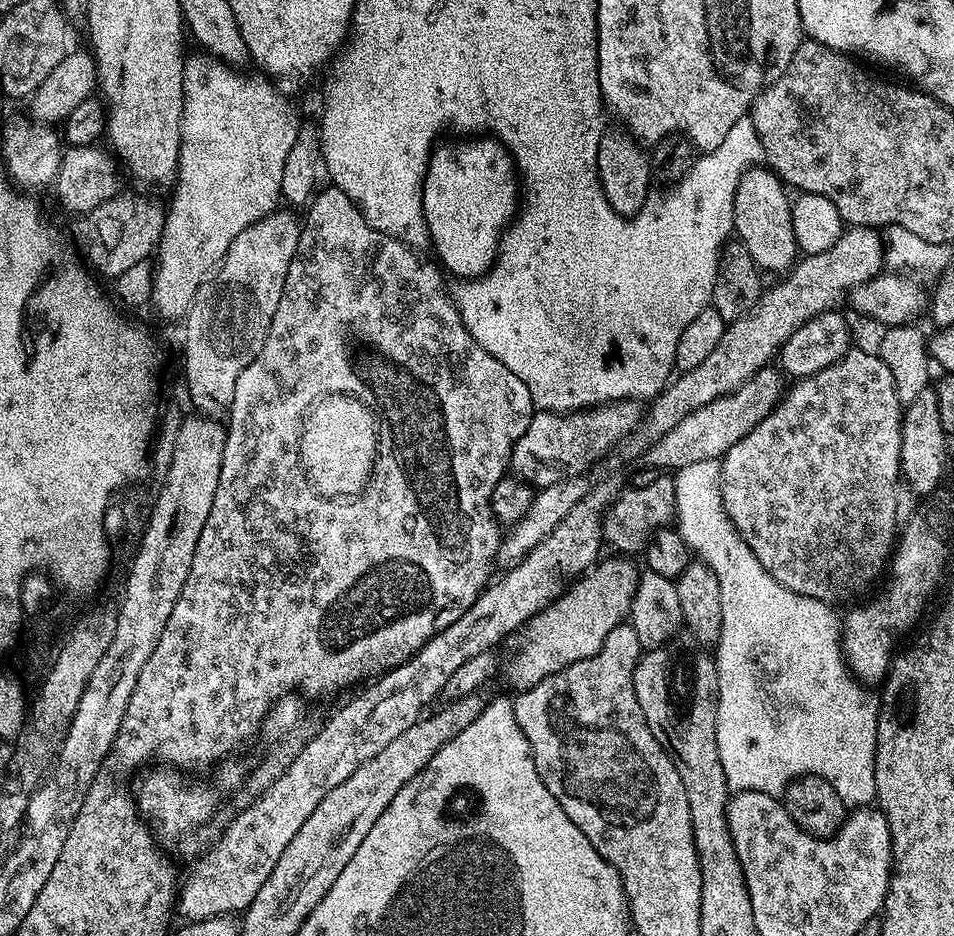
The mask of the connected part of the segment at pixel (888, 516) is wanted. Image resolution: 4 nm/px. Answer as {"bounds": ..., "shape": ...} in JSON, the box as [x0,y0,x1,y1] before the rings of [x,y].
{"bounds":[720,346,902,606],"shape":[[[859,346],[849,348],[848,353],[838,362],[826,366],[813,376],[805,376],[797,379],[796,384],[785,391],[776,409],[746,438],[734,442],[730,450],[720,460],[720,489],[722,490],[722,502],[730,522],[738,530],[738,534],[750,546],[754,552],[754,558],[762,562],[764,569],[772,575],[782,586],[794,590],[798,594],[806,594],[810,598],[818,598],[822,602],[833,606],[839,606],[843,600],[852,600],[855,596],[860,596],[872,584],[872,579],[880,572],[880,567],[885,567],[886,561],[894,551],[894,541],[897,539],[896,531],[898,525],[895,520],[895,511],[898,508],[898,500],[901,497],[902,477],[900,474],[900,451],[902,450],[902,430],[900,422],[902,419],[902,405],[894,378],[882,362],[875,351],[863,352]]]}

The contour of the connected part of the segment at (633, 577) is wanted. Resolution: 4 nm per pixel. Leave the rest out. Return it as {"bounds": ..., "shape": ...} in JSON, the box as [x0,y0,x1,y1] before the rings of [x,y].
{"bounds":[502,555,640,690],"shape":[[[613,555],[613,560],[601,559],[590,571],[587,571],[583,578],[584,581],[569,594],[568,597],[557,599],[551,606],[545,607],[542,612],[536,614],[529,620],[522,634],[520,645],[516,648],[516,653],[508,660],[508,665],[503,665],[502,676],[508,679],[508,684],[515,690],[523,690],[534,686],[550,674],[578,662],[582,658],[590,658],[598,654],[602,642],[606,640],[606,634],[614,630],[614,626],[625,623],[629,619],[632,611],[632,599],[634,590],[640,581],[640,572],[631,564],[631,559],[623,555]]]}

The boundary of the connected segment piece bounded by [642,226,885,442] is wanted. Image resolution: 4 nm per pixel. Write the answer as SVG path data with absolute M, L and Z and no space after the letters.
M845 227L844 233L822 254L804 256L797 259L794 267L783 277L781 284L773 288L765 287L758 302L742 314L742 318L731 321L725 327L718 346L694 370L680 372L677 380L667 385L655 397L652 409L647 409L642 420L642 433L645 441L651 442L662 438L668 430L674 430L686 414L722 398L738 386L742 386L758 370L769 367L777 359L780 347L810 318L835 309L840 299L847 297L851 289L864 284L874 276L881 275L885 265L885 241L881 233L874 228Z

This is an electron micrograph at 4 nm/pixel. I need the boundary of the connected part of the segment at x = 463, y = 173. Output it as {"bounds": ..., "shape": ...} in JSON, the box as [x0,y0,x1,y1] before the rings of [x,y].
{"bounds":[422,138,522,278],"shape":[[[495,138],[457,140],[460,140],[457,144],[440,142],[433,147],[424,175],[422,210],[428,227],[431,251],[436,251],[435,259],[442,265],[443,271],[453,272],[456,278],[475,278],[483,276],[496,263],[500,251],[500,238],[518,211],[522,188],[518,183],[516,161],[499,140]]]}

